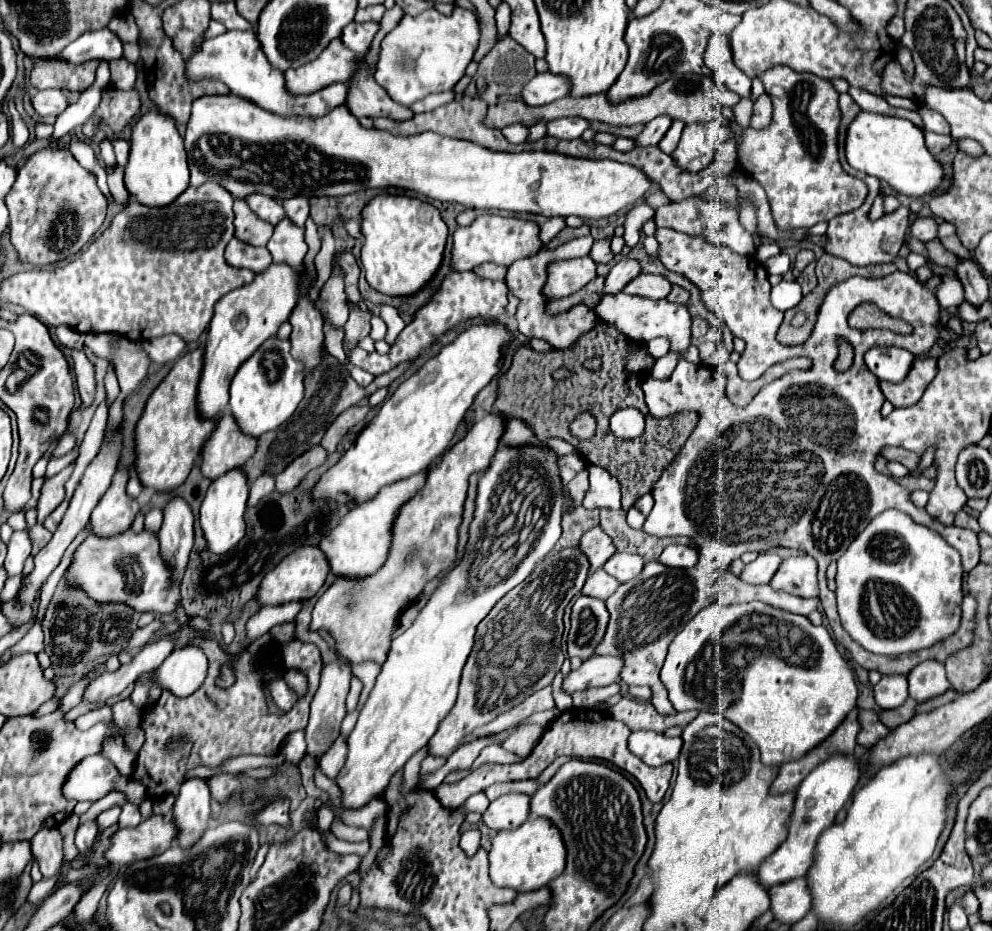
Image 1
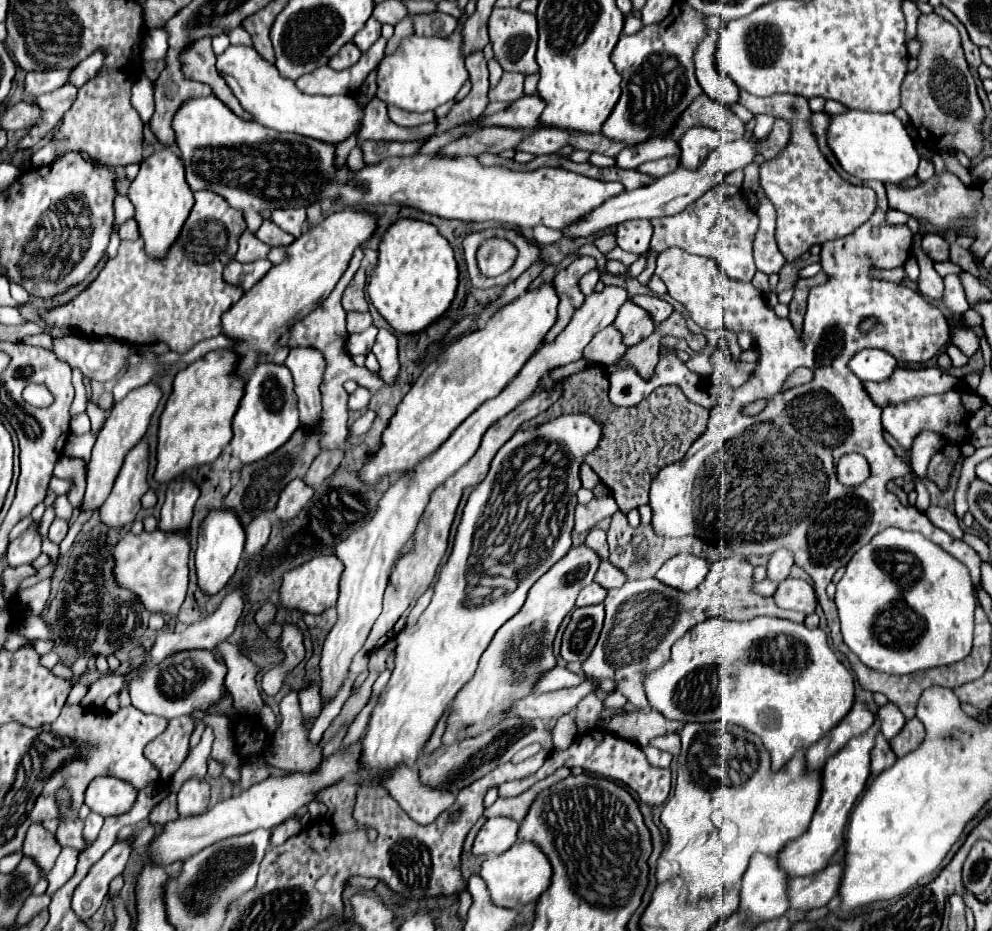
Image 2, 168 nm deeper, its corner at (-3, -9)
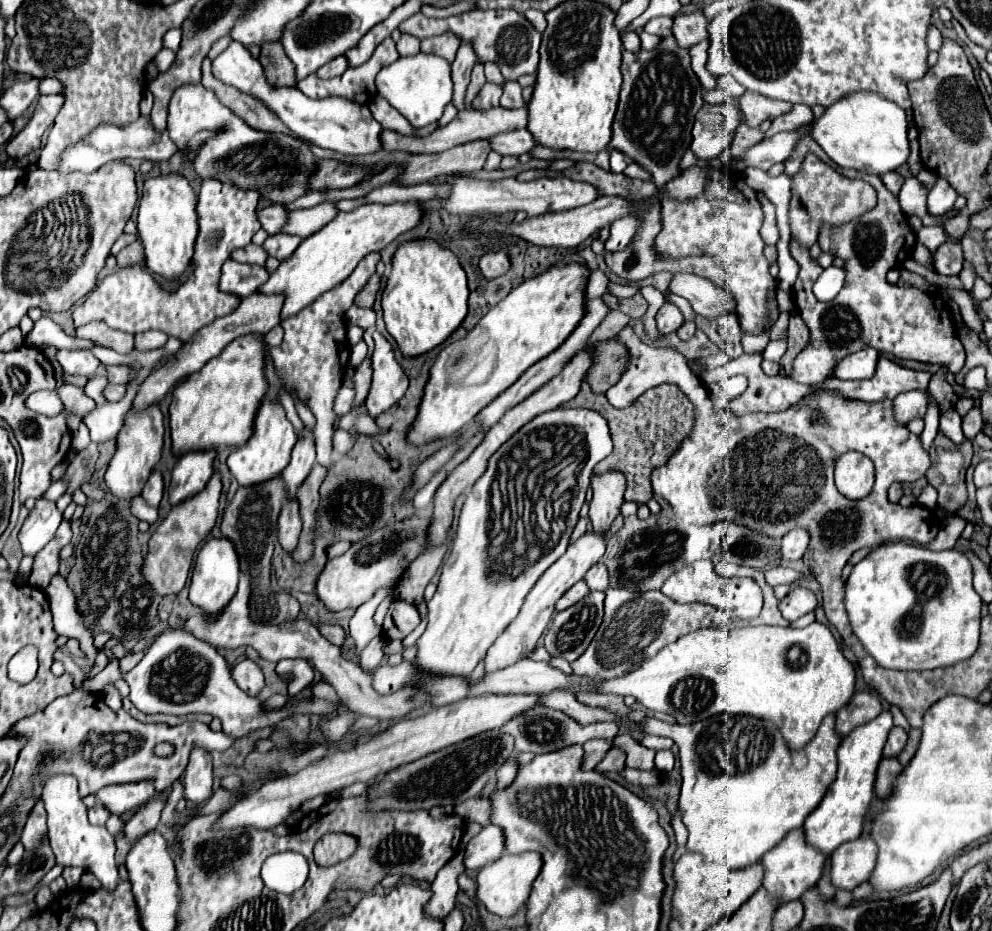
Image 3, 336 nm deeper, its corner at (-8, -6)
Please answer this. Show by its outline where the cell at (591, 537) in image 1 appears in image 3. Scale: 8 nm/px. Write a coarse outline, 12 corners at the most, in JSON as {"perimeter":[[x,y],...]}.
{"perimeter":[[591,476],[589,518],[595,532],[621,514],[625,476]]}

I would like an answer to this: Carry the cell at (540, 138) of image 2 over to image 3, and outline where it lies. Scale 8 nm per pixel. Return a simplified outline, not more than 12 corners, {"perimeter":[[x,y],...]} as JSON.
{"perimeter":[[513,130],[489,138],[493,152],[521,156],[535,148],[529,132]]}

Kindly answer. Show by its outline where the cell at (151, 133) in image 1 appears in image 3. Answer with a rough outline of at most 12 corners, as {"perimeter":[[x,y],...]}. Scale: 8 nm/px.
{"perimeter":[[179,174],[149,178],[137,212],[147,268],[177,280],[199,232]]}

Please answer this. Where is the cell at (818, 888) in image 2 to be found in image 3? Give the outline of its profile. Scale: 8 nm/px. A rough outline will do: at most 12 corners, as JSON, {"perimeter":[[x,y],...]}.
{"perimeter":[[871,834],[841,844],[831,856],[837,890],[869,880],[877,864]]}

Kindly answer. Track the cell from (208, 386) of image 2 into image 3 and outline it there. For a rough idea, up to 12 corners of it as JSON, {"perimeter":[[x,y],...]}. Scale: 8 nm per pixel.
{"perimeter":[[263,336],[173,390],[173,452],[241,446],[267,394]]}

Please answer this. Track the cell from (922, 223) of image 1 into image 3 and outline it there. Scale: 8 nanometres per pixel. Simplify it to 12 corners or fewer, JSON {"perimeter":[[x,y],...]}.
{"perimeter":[[945,242],[935,252],[935,268],[959,276],[963,250],[959,242]]}

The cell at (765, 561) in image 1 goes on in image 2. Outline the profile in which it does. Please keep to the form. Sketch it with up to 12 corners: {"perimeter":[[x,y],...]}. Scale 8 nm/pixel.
{"perimeter":[[776,551],[766,565],[766,579],[774,583],[790,575],[792,553]]}

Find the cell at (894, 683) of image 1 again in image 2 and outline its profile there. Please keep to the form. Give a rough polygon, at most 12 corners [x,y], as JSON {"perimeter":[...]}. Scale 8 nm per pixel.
{"perimeter":[[892,701],[878,709],[882,733],[892,739],[906,723]]}

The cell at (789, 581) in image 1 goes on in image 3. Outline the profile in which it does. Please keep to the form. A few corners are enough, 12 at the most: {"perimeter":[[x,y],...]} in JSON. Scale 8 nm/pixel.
{"perimeter":[[793,588],[779,610],[785,620],[795,622],[813,612],[817,600],[807,588]]}

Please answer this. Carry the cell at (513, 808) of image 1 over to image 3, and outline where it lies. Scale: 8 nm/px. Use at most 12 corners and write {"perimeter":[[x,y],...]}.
{"perimeter":[[485,826],[465,848],[467,870],[481,870],[505,850],[503,830]]}

